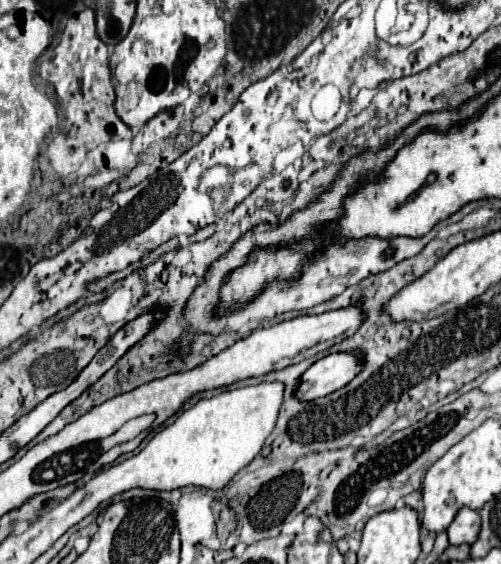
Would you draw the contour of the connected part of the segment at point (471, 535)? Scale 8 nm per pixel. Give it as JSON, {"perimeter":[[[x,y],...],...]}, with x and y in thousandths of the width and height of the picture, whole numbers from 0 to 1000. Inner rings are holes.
{"perimeter":[[[920,901],[920,908],[908,915],[904,929],[892,936],[896,961],[904,968],[916,965],[944,965],[960,940],[960,915],[956,908],[944,908],[940,901]]]}

